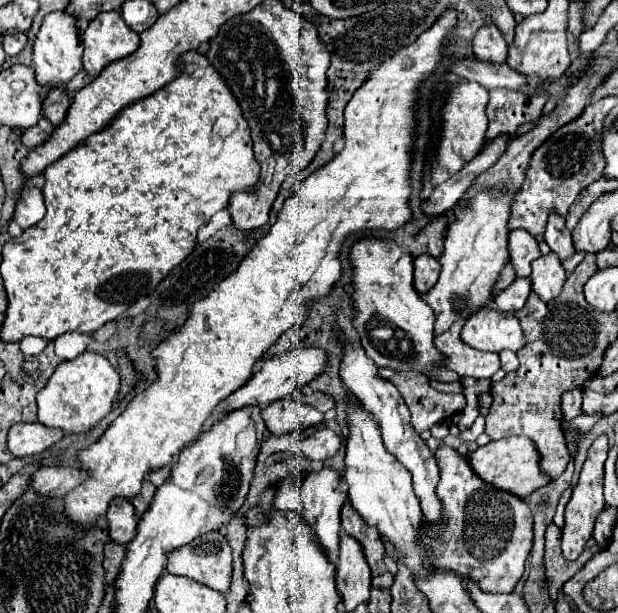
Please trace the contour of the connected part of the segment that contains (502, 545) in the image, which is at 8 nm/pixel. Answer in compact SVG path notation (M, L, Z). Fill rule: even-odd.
M439 446L435 456L441 470L437 494L443 500L445 526L433 530L425 522L425 534L429 534L429 542L433 542L433 564L455 570L463 578L475 578L485 592L513 592L525 572L525 560L533 540L529 506L521 498L485 486L485 482L469 470L467 456L457 454L457 450Z

